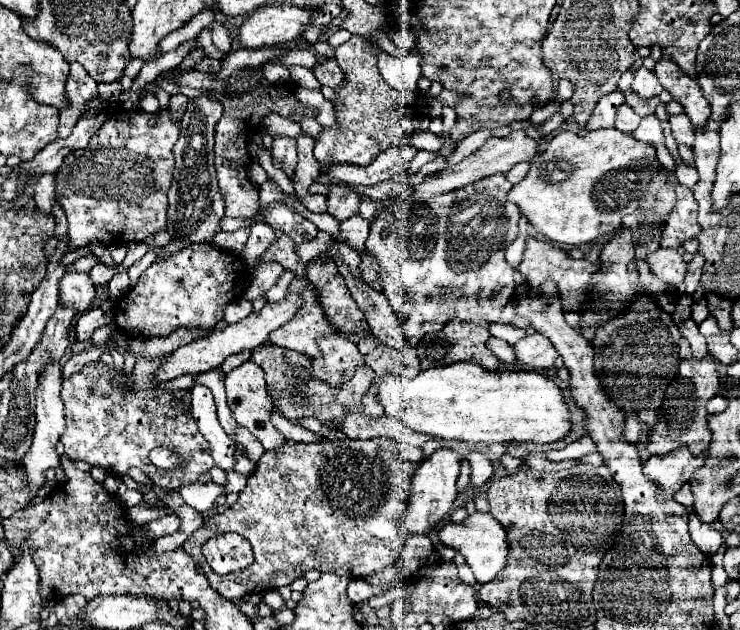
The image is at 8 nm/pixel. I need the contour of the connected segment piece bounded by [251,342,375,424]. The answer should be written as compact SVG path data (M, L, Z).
M269 342L259 346L257 350L253 350L251 360L257 362L263 368L265 380L267 380L267 392L273 398L275 408L287 420L291 420L293 424L297 424L297 418L303 418L303 416L315 416L323 424L331 422L331 420L343 422L347 408L353 408L353 410L363 408L361 398L363 398L363 394L367 392L367 388L371 386L371 382L375 378L373 370L369 366L363 366L361 370L357 370L353 374L353 378L347 384L343 384L341 388L331 388L329 384L319 382L317 378L311 376L311 362L309 362L307 356L303 356L303 354L299 354L295 350L277 348L277 346L269 344Z

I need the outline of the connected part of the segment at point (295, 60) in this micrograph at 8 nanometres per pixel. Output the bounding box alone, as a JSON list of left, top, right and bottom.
[273,46,317,68]

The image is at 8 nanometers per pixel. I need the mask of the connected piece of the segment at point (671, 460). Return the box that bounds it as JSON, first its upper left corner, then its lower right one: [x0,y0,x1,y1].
[643,448,703,498]

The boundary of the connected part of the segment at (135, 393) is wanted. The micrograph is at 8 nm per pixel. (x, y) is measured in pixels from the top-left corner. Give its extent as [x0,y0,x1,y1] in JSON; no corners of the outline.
[61,358,215,488]

